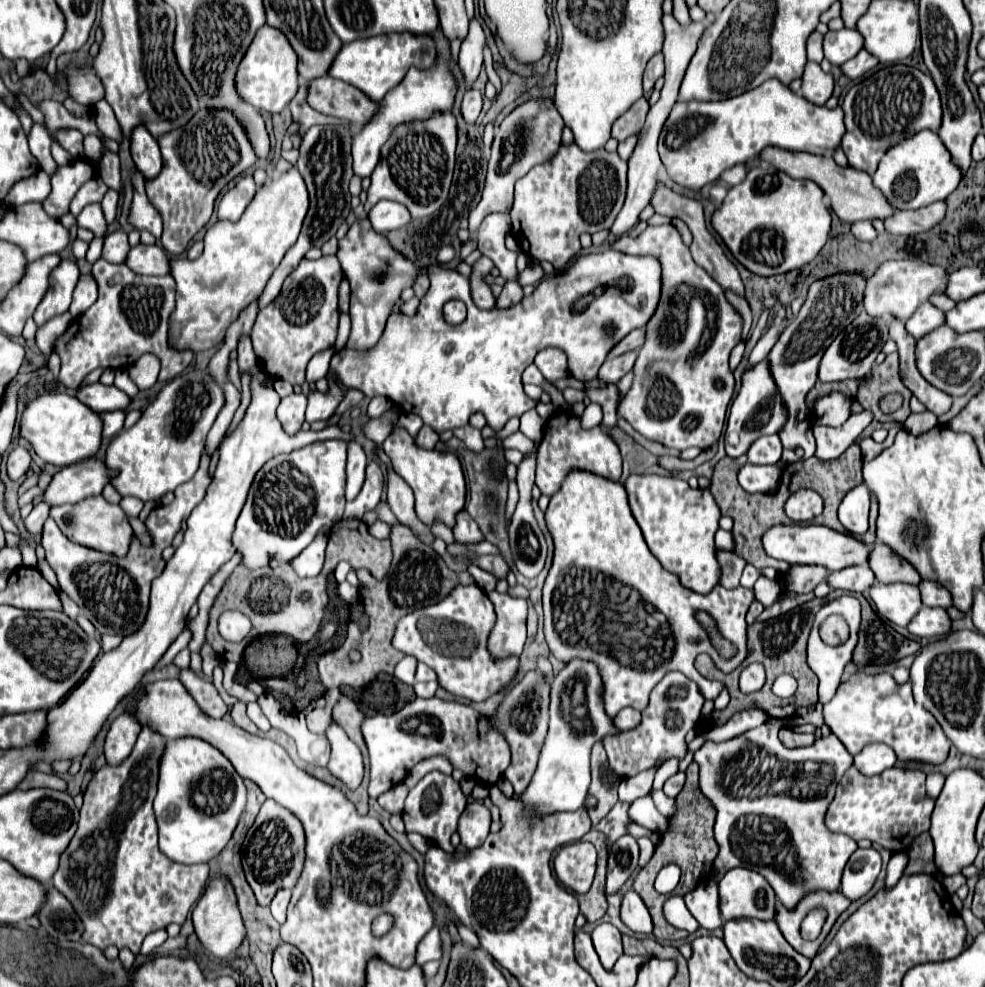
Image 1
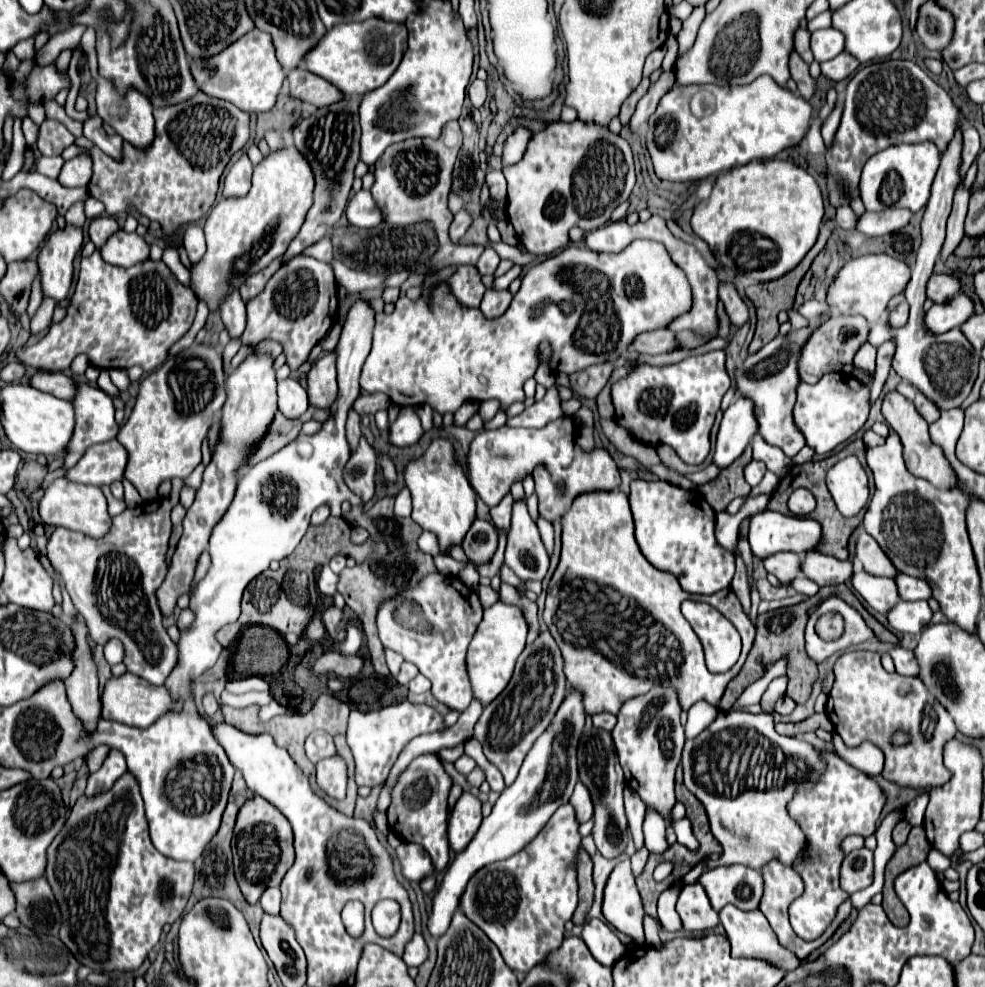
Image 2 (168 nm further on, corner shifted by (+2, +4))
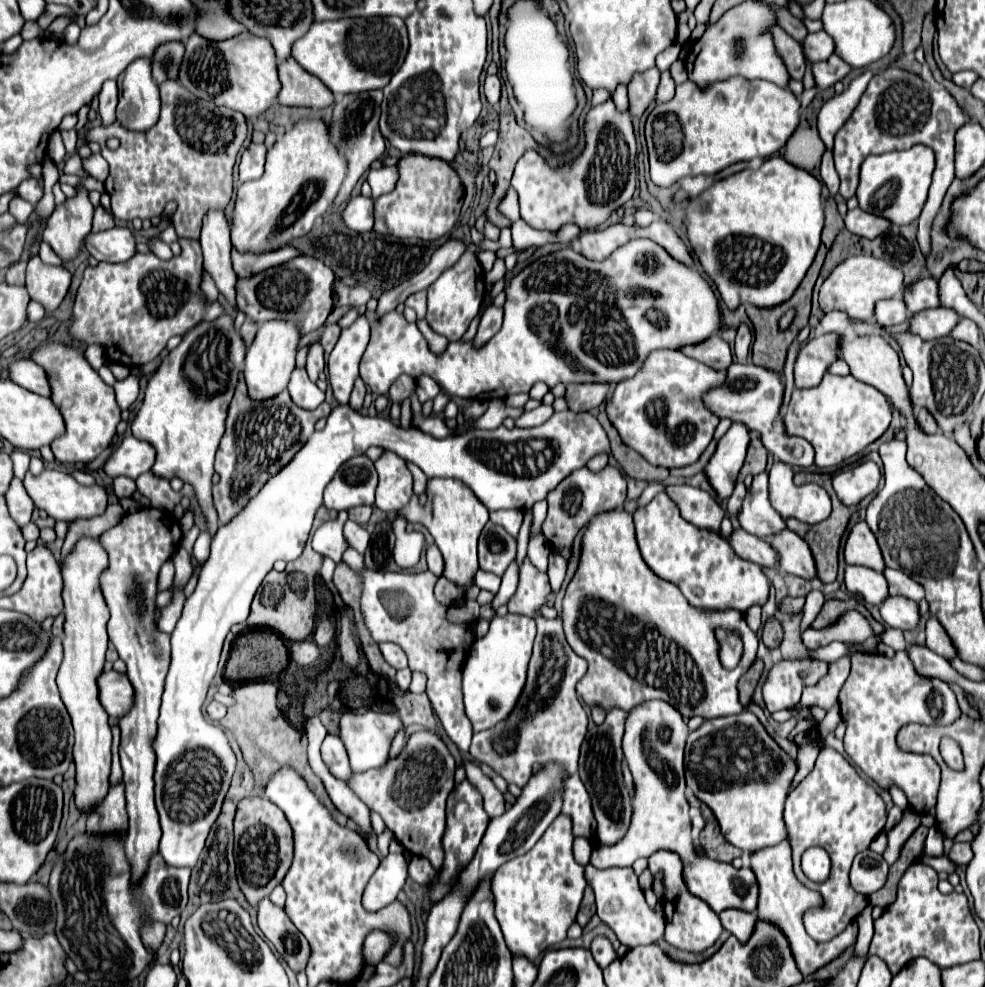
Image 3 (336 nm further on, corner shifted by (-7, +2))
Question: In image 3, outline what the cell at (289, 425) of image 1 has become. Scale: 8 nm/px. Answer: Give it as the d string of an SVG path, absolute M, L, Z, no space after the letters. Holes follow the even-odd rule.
M296 368L292 372L288 390L290 390L292 400L300 408L306 408L306 410L316 410L324 402L324 398L326 398L324 392L314 382L310 382L310 378L308 378L304 368Z

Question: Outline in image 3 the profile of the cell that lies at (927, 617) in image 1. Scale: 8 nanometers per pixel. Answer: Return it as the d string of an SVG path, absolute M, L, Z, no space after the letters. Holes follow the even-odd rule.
M888 596L884 604L880 604L880 616L886 622L886 626L900 630L916 628L920 620L918 604L904 596Z

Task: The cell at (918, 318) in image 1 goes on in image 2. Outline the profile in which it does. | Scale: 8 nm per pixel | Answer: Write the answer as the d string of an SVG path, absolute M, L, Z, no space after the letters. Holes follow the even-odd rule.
M903 302L903 304L899 304L899 306L891 312L891 326L893 326L893 328L905 326L905 324L907 324L907 318L909 318L909 304Z

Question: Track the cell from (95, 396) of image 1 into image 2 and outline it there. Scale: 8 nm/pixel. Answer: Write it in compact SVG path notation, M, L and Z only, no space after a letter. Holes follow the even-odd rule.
M37 372L29 378L29 384L63 400L73 400L79 388L79 382L75 378L61 372Z

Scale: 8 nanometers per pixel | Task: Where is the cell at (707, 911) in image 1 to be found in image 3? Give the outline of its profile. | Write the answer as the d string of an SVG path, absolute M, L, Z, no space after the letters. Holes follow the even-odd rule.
M660 850L648 858L648 870L652 876L658 872L662 874L664 880L664 896L662 896L662 908L664 908L664 918L666 918L666 930L664 930L664 942L670 946L676 946L684 952L704 952L710 948L718 936L722 934L722 926L718 920L718 914L708 908L708 904L696 896L692 896L682 880L682 862L676 854L668 850Z

